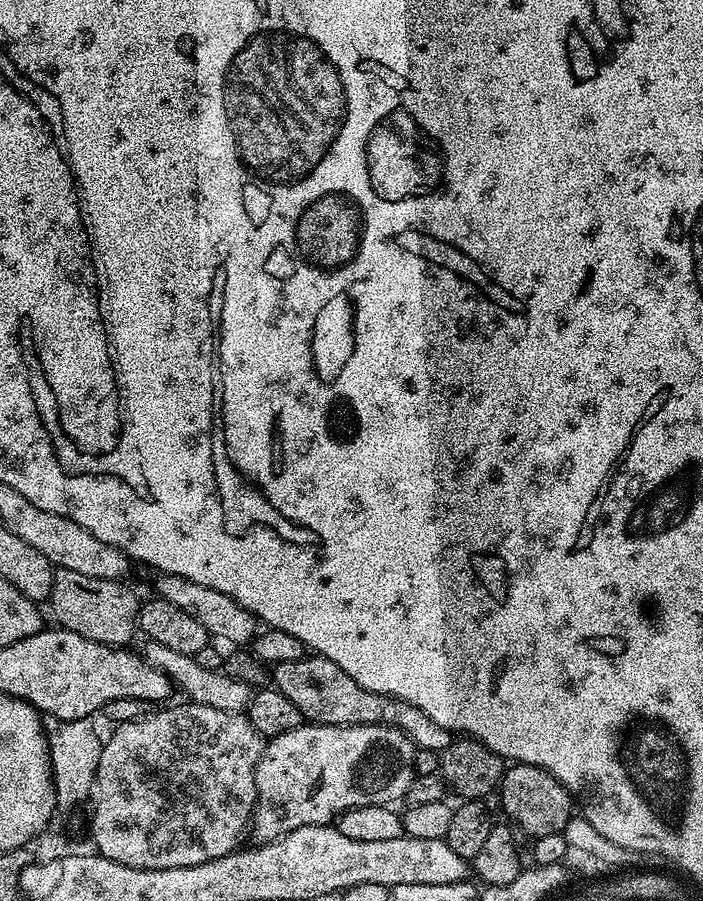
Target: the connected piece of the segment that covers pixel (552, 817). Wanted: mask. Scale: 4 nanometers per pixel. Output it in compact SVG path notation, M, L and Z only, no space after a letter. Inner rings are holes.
M513 763L511 766L505 767L504 777L500 780L498 789L499 796L500 804L504 807L505 814L509 816L507 819L517 829L520 827L526 835L532 836L531 838L563 833L574 815L573 793L569 792L566 786L562 786L562 782L558 782L558 778L554 778L554 774L533 764Z

